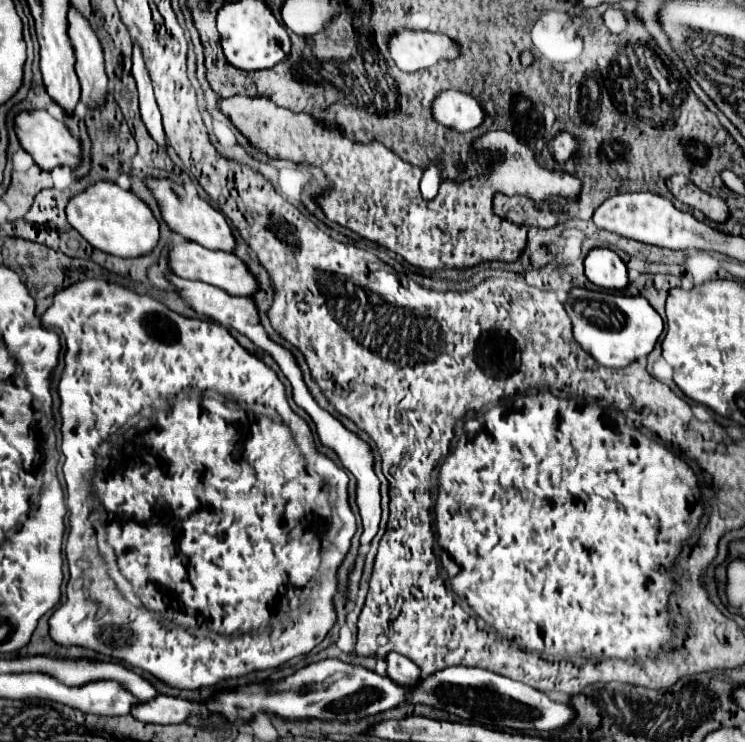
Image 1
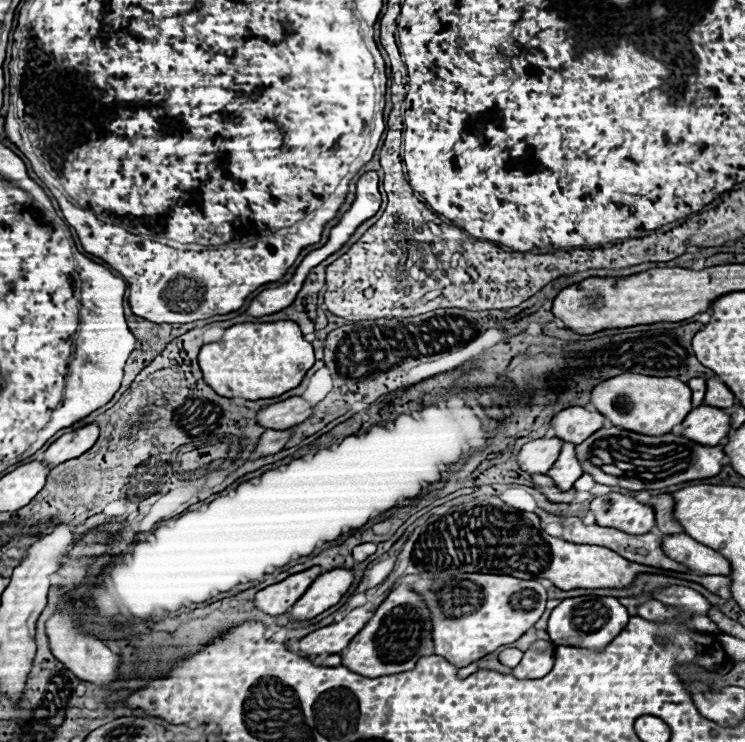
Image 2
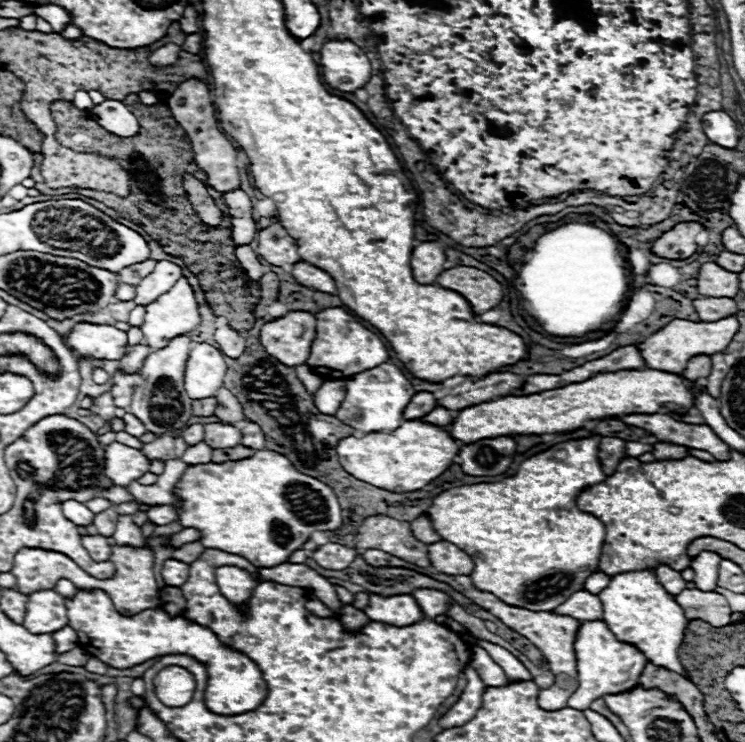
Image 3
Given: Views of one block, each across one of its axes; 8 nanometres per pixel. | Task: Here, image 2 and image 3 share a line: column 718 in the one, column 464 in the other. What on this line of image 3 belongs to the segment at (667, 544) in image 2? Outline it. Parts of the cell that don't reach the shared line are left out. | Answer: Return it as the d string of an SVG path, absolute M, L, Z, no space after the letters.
M436 542L428 546L428 558L432 566L442 574L470 574L474 570L474 562L468 554L456 548L450 542Z

